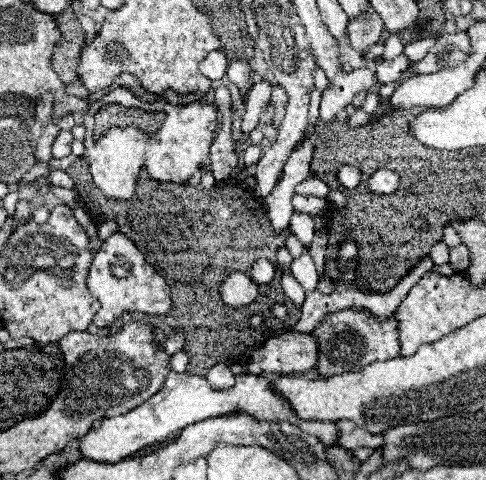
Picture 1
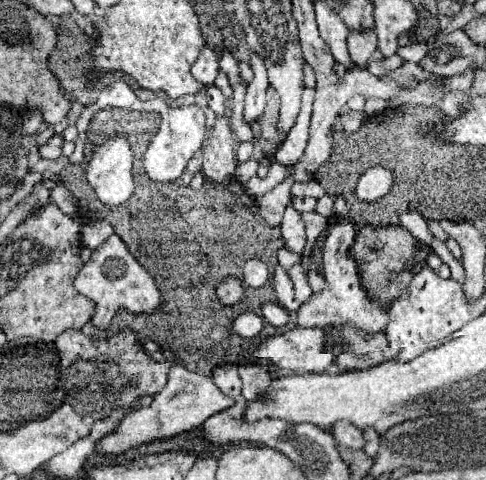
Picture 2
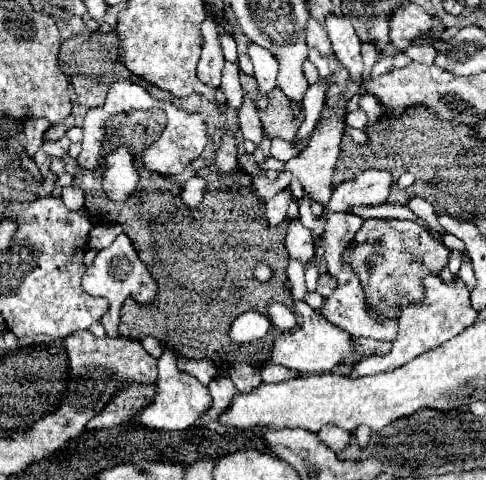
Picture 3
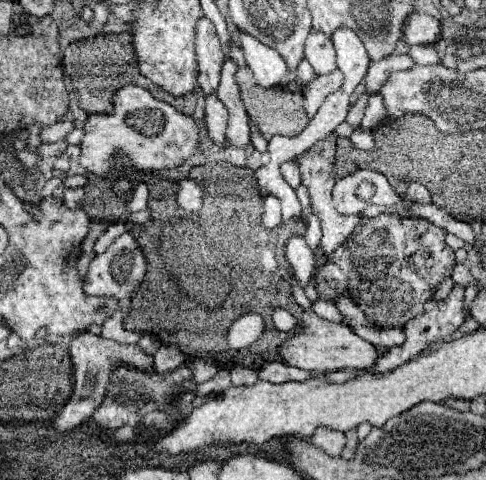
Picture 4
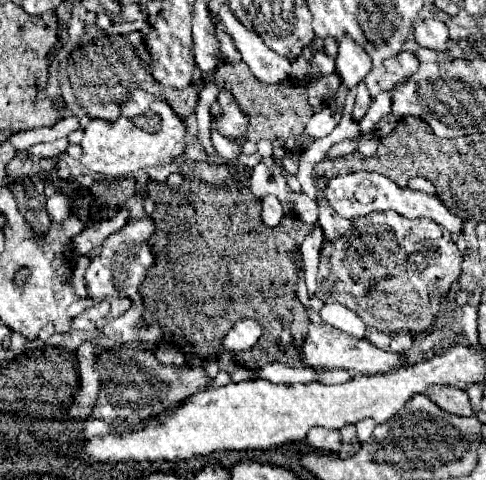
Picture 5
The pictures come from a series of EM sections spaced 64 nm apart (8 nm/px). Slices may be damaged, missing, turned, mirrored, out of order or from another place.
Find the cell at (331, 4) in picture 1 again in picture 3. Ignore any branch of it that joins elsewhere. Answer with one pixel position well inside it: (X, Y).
(342, 34)

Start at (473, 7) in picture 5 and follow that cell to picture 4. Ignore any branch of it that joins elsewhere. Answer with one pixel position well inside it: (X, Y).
(473, 0)

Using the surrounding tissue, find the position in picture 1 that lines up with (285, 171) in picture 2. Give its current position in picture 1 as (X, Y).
(292, 170)

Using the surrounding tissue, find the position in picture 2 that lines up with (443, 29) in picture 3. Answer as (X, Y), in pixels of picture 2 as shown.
(436, 30)

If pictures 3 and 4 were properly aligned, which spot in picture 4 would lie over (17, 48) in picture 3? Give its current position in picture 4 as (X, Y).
(17, 48)

